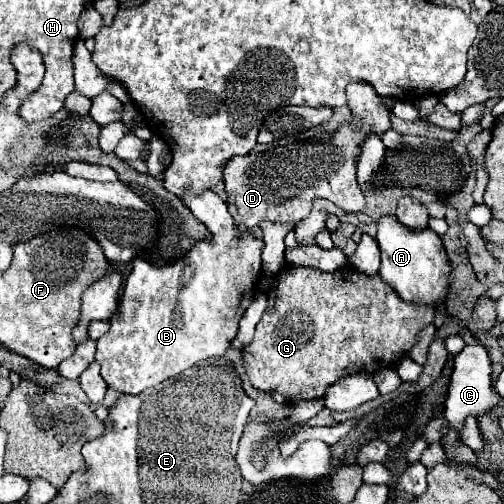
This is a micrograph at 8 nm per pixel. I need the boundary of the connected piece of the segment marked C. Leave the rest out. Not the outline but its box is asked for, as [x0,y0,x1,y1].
[439,344,501,446]

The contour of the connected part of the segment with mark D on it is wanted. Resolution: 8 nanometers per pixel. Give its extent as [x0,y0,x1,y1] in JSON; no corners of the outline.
[223,82,391,232]

